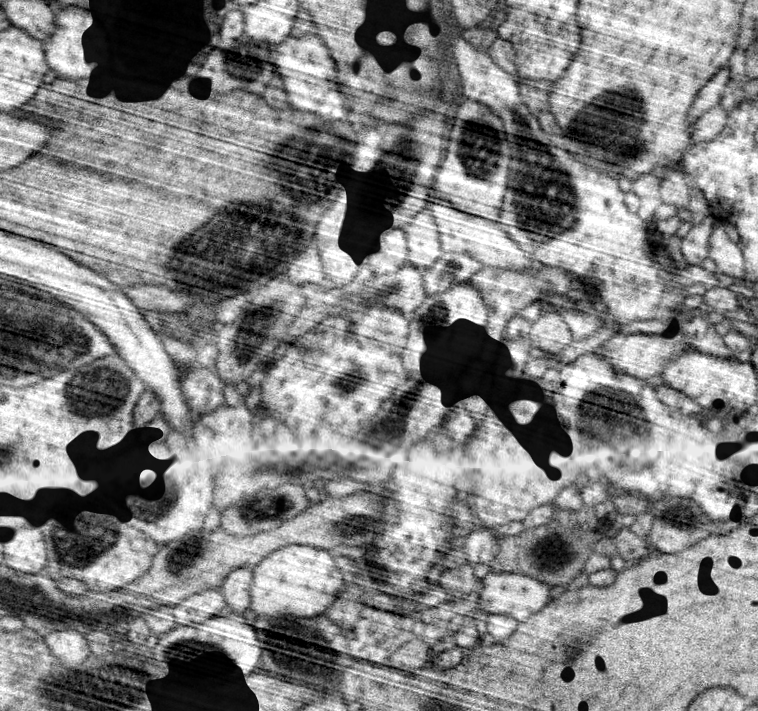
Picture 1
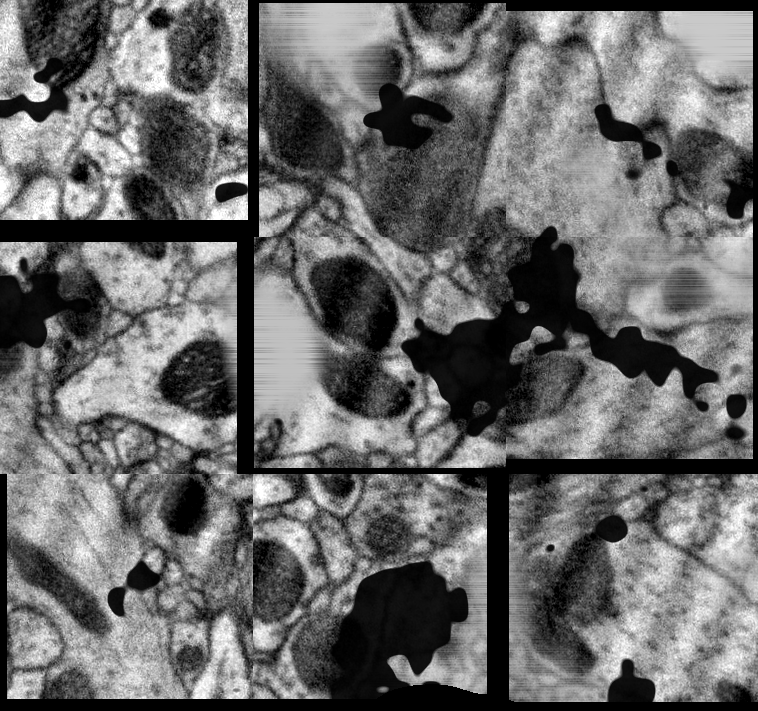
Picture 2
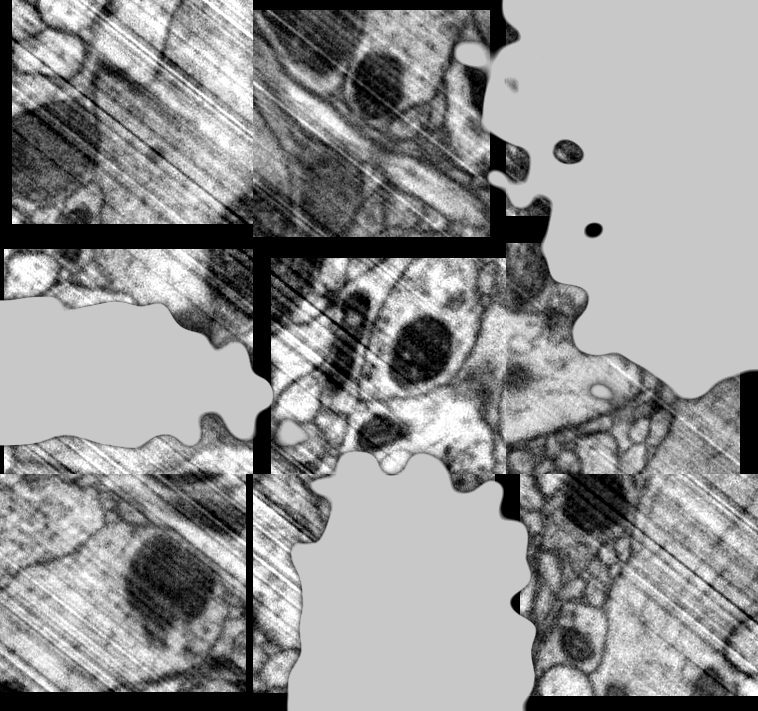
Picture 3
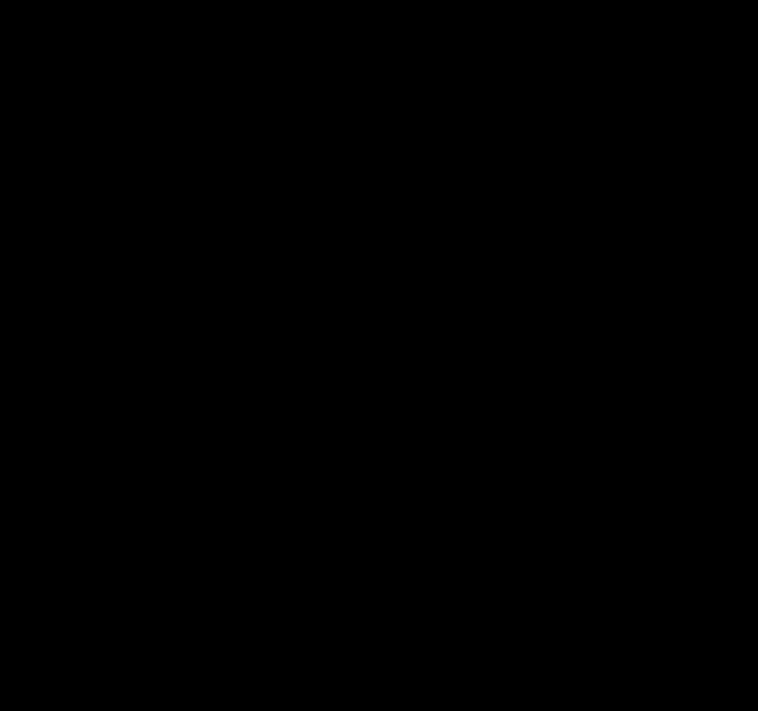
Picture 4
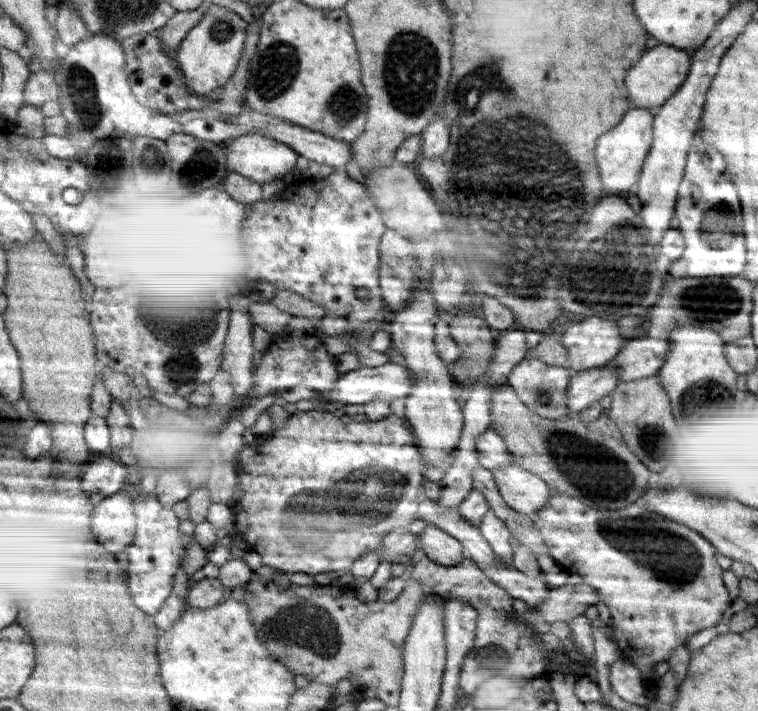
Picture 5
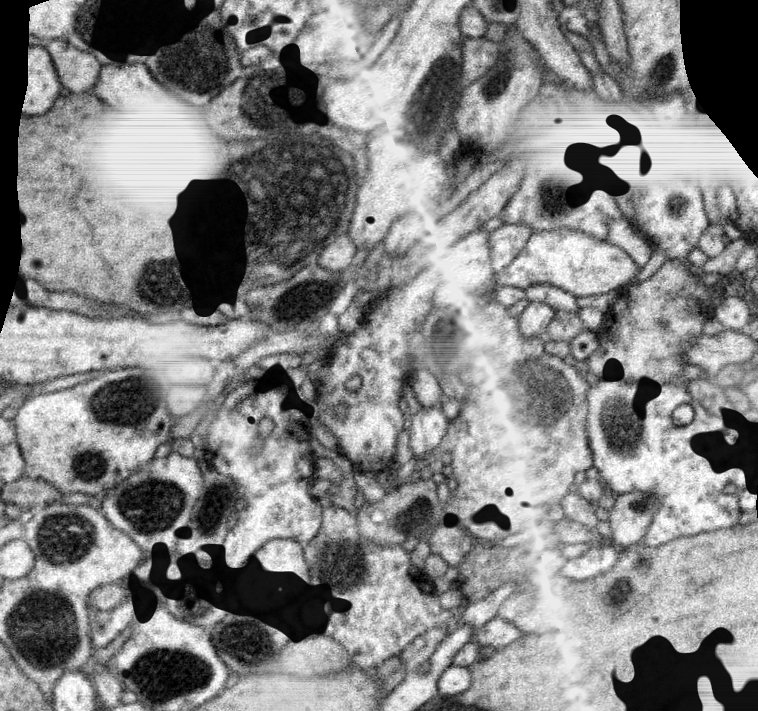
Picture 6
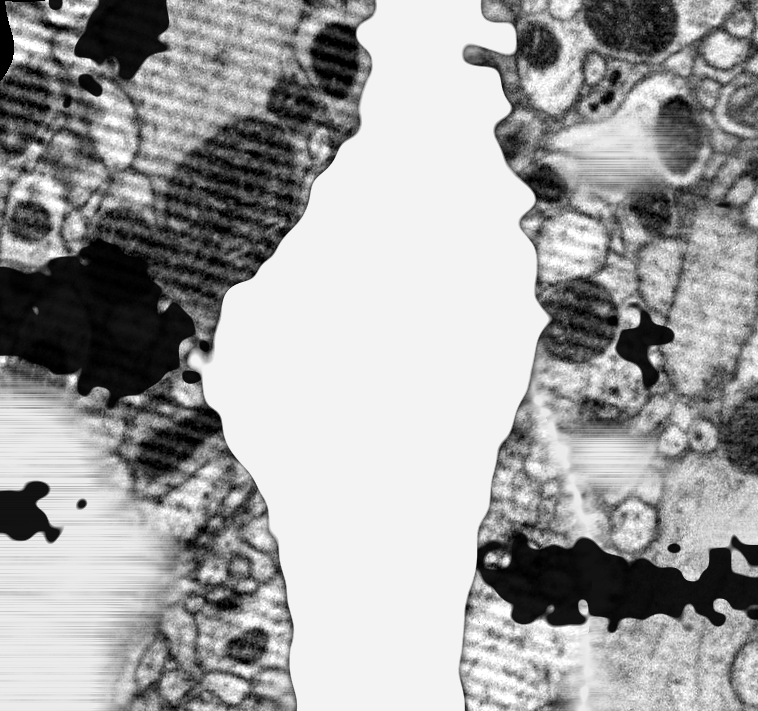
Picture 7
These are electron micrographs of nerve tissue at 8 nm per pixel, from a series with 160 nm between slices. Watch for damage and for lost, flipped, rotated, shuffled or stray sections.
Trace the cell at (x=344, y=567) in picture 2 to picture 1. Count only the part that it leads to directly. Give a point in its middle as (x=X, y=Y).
(x=645, y=354)

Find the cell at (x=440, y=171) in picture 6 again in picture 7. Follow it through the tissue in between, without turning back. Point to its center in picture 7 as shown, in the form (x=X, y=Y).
(x=187, y=395)

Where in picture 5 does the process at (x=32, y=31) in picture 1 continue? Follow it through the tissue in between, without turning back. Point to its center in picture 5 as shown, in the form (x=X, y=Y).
(x=659, y=74)

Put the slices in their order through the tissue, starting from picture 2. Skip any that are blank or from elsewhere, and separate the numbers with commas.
2, 3, 1, 6, 7, 5

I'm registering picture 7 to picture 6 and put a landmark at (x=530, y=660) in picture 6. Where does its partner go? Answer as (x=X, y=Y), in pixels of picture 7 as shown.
(x=679, y=505)

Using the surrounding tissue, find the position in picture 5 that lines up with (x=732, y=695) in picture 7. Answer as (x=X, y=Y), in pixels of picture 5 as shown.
(x=27, y=681)

